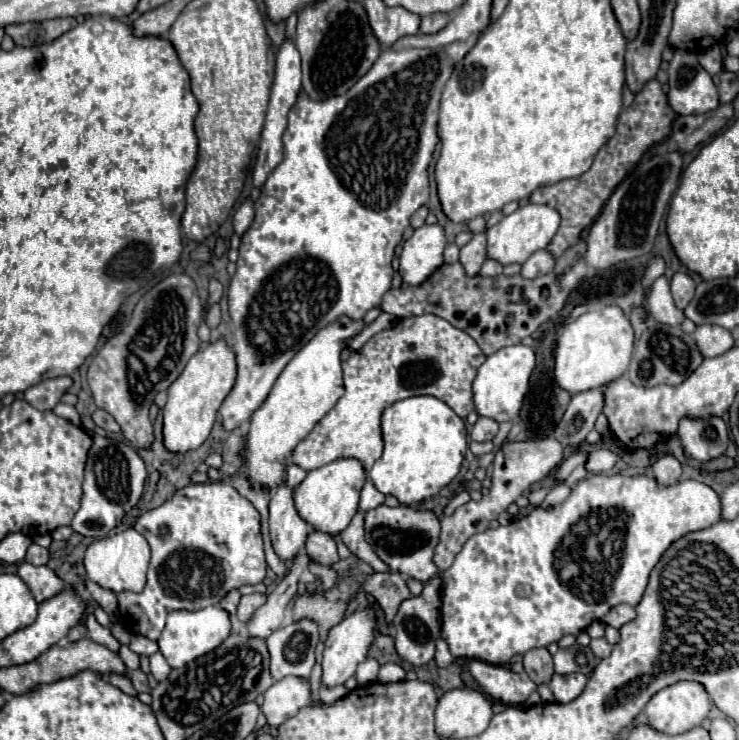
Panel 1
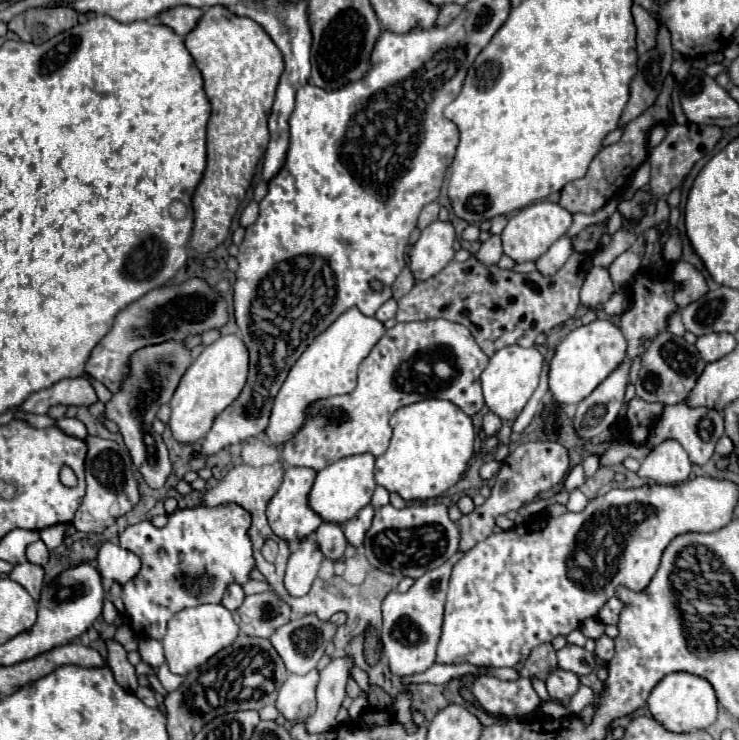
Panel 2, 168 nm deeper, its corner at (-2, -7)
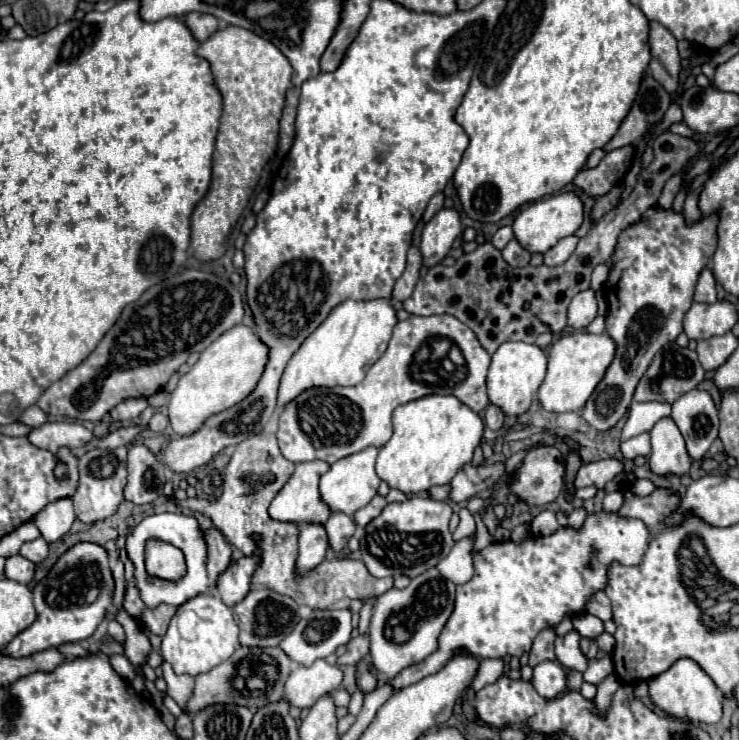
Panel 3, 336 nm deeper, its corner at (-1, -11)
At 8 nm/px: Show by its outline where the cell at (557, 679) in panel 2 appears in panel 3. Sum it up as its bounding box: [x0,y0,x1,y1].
[530,661,566,699]

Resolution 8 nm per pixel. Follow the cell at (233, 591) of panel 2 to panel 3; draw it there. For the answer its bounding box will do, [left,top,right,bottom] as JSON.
[216,549,260,607]

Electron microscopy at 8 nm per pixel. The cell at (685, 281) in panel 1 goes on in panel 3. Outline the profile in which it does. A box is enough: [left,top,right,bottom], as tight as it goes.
[694,267,718,303]

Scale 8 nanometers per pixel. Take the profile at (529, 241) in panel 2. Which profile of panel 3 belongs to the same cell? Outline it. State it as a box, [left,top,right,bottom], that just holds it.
[514,193,584,253]

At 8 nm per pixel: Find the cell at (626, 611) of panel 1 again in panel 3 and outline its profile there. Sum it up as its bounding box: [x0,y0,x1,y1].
[586,591,612,621]

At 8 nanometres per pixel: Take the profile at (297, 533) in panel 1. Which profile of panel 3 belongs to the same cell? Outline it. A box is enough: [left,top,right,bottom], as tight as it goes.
[272,461,332,523]

